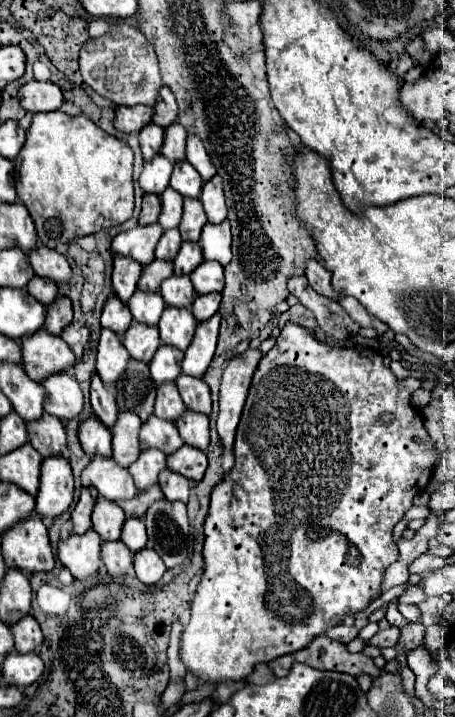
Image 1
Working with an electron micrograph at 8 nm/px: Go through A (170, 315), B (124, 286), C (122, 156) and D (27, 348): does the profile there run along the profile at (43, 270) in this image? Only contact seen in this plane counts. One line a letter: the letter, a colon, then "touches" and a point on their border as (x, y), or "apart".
A: apart
B: apart
C: touches (47, 245)
D: apart

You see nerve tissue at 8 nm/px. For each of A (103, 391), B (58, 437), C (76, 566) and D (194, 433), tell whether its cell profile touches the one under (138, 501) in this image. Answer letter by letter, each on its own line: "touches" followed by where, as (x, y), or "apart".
A: apart
B: apart
C: apart
D: apart

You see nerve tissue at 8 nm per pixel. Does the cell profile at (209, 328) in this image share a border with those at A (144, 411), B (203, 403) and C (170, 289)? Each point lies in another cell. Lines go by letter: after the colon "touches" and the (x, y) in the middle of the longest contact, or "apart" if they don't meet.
A: apart
B: touches (192, 375)
C: apart

